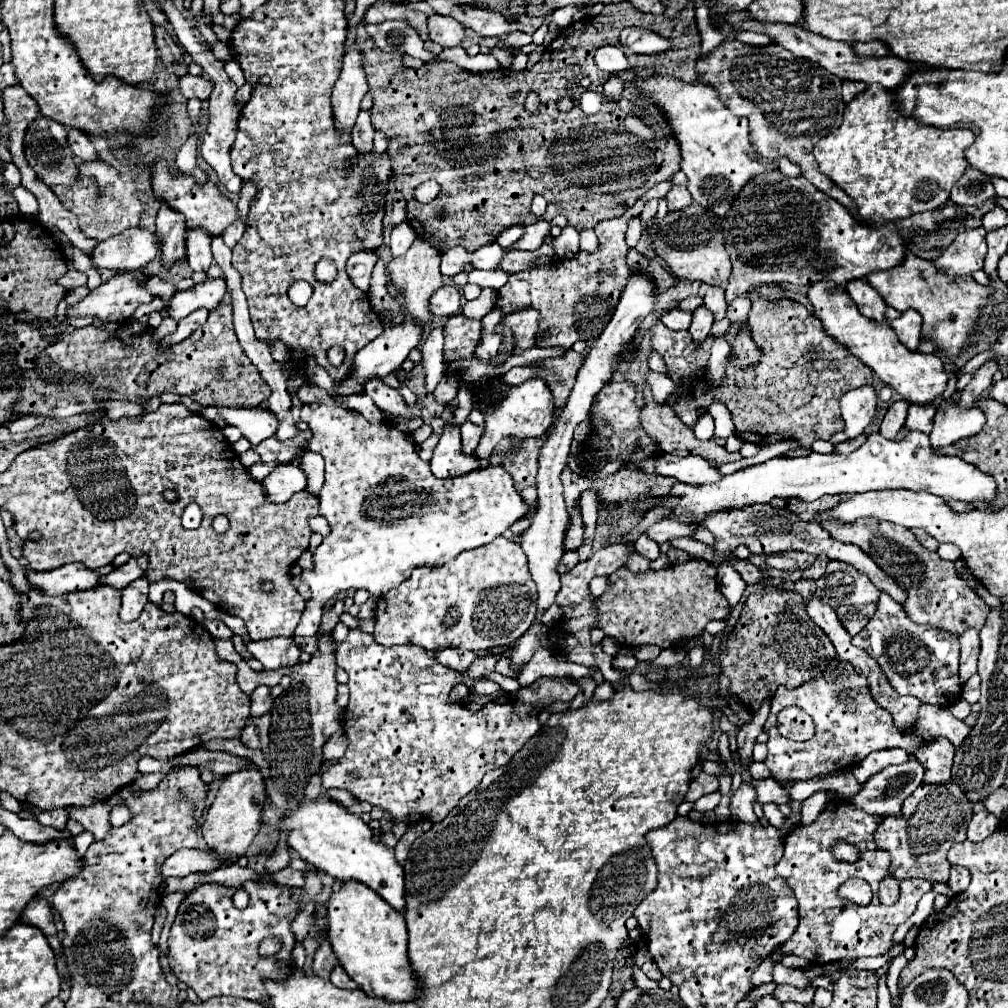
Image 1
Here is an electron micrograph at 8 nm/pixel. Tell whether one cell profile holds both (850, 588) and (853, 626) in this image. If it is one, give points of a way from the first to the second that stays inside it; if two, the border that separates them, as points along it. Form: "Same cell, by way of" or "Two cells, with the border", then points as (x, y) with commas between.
Two cells, with the border (836, 609), (840, 608), (842, 605), (876, 605)

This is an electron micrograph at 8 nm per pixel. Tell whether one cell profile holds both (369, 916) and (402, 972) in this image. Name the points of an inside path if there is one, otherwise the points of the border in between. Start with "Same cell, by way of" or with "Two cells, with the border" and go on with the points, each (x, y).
Same cell, by way of (378, 931), (392, 973)

